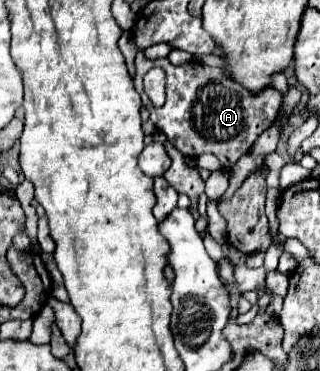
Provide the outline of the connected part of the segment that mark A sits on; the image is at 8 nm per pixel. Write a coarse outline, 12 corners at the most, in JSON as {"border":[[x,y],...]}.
{"border":[[137,51],[143,75],[167,73],[151,121],[185,157],[225,171],[275,121],[283,95],[251,95],[223,69],[171,65]]}

